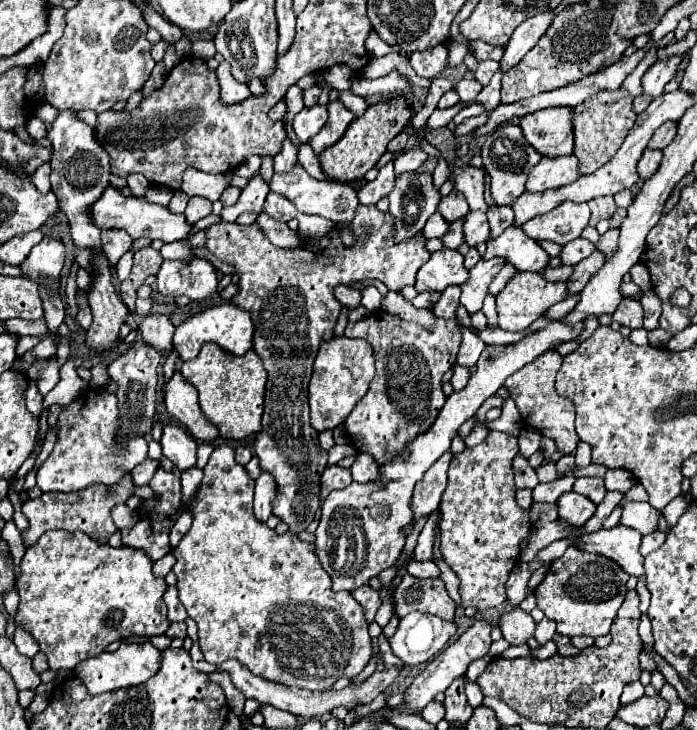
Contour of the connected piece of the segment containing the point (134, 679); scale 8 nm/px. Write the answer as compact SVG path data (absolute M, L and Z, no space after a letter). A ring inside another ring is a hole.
M122 643L116 653L102 653L98 657L86 659L76 665L74 673L82 683L88 687L92 695L116 691L116 689L126 689L134 685L142 685L146 679L158 673L162 663L162 651L156 649L152 643Z

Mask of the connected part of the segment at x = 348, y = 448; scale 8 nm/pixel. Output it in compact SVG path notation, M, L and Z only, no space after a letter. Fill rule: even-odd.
M334 445L330 451L328 451L330 459L328 459L328 465L336 465L340 459L344 457L350 457L350 455L356 455L356 449L352 445Z

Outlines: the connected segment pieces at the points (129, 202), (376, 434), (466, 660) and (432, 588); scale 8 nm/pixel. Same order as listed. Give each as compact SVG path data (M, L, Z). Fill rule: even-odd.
M108 185L100 199L90 207L90 219L94 225L100 229L124 229L132 239L140 237L150 237L150 239L160 239L162 243L172 243L188 237L192 225L186 223L184 215L174 215L166 207L148 203L144 197L124 197L116 187ZM94 209L96 209L96 219L94 219Z
M378 309L358 323L348 323L346 335L360 335L372 345L376 359L376 375L370 381L366 397L356 405L344 425L350 435L350 443L358 451L370 453L376 463L382 463L398 453L406 453L406 441L412 441L412 437L424 433L434 423L434 417L440 413L446 401L446 395L442 393L442 375L456 363L456 353L462 341L462 327L458 325L458 321L444 319L436 319L432 327L422 327L418 323L402 321L400 317Z
M476 621L470 629L466 629L466 633L454 641L446 651L442 651L416 679L414 683L410 685L410 689L406 691L406 697L408 697L408 705L402 705L398 707L400 711L408 711L408 713L420 713L426 703L430 703L438 693L444 693L446 687L450 687L450 683L456 679L456 677L462 677L468 669L468 665L480 657L484 657L492 645L492 639L490 639L490 631L492 627L486 623L486 621Z
M408 575L394 591L394 601L396 613L434 613L444 621L452 621L456 611L456 603L446 593L442 579L418 579Z

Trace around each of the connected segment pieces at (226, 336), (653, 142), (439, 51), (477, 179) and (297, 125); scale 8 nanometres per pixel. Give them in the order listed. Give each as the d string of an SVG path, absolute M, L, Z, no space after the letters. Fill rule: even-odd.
M222 303L222 305L208 307L204 313L194 315L192 319L188 319L180 327L176 327L174 347L180 351L180 357L184 361L194 359L200 353L202 345L208 341L220 345L224 351L228 351L232 355L244 355L246 351L252 349L252 337L254 337L254 325L252 325L250 313L244 309L238 309L234 303Z
M666 121L664 125L660 125L660 129L656 129L656 133L652 135L648 147L650 149L664 149L674 139L674 133L676 133L676 123L674 121Z
M446 45L426 51L414 51L410 55L410 65L420 77L434 79L446 67Z
M468 165L454 167L450 171L450 179L454 181L454 189L464 193L470 209L488 211L488 205L484 201L484 185L486 185L484 177L486 177L486 173L482 169L468 167Z
M314 105L314 107L310 107L310 109L304 107L304 109L294 117L292 127L294 127L298 139L300 139L302 143L306 143L310 137L314 137L314 135L324 127L326 119L328 119L326 105Z

